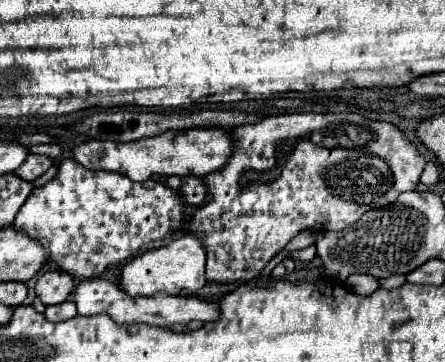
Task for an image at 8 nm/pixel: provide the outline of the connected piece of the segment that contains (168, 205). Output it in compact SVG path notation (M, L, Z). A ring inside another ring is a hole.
M62 159L58 163L56 177L50 179L44 187L34 189L26 203L20 207L14 219L14 227L28 233L42 247L46 247L50 251L50 261L56 263L60 269L74 277L92 279L102 275L108 265L122 263L136 255L144 243L174 235L174 227L182 229L184 225L182 215L184 211L180 195L162 183L156 183L152 179L134 183L122 173L90 171L78 165L74 159Z

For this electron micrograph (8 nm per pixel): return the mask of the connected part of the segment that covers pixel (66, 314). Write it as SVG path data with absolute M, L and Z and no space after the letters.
M68 297L66 301L58 303L58 305L50 305L46 307L46 313L44 313L50 321L66 321L66 319L72 319L76 315L76 305L72 301L72 297Z

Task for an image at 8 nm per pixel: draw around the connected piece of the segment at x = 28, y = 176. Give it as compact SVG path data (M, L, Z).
M28 155L26 161L20 165L20 169L16 169L16 175L24 181L34 181L36 177L40 177L46 169L50 169L54 163L50 157L46 155Z

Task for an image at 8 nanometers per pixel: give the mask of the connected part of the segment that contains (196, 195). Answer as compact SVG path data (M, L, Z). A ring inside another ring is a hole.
M188 175L188 177L182 177L182 183L180 183L180 189L178 193L182 193L186 199L186 205L200 205L202 199L206 199L206 189L202 185L202 179L200 177L194 177L194 175Z

